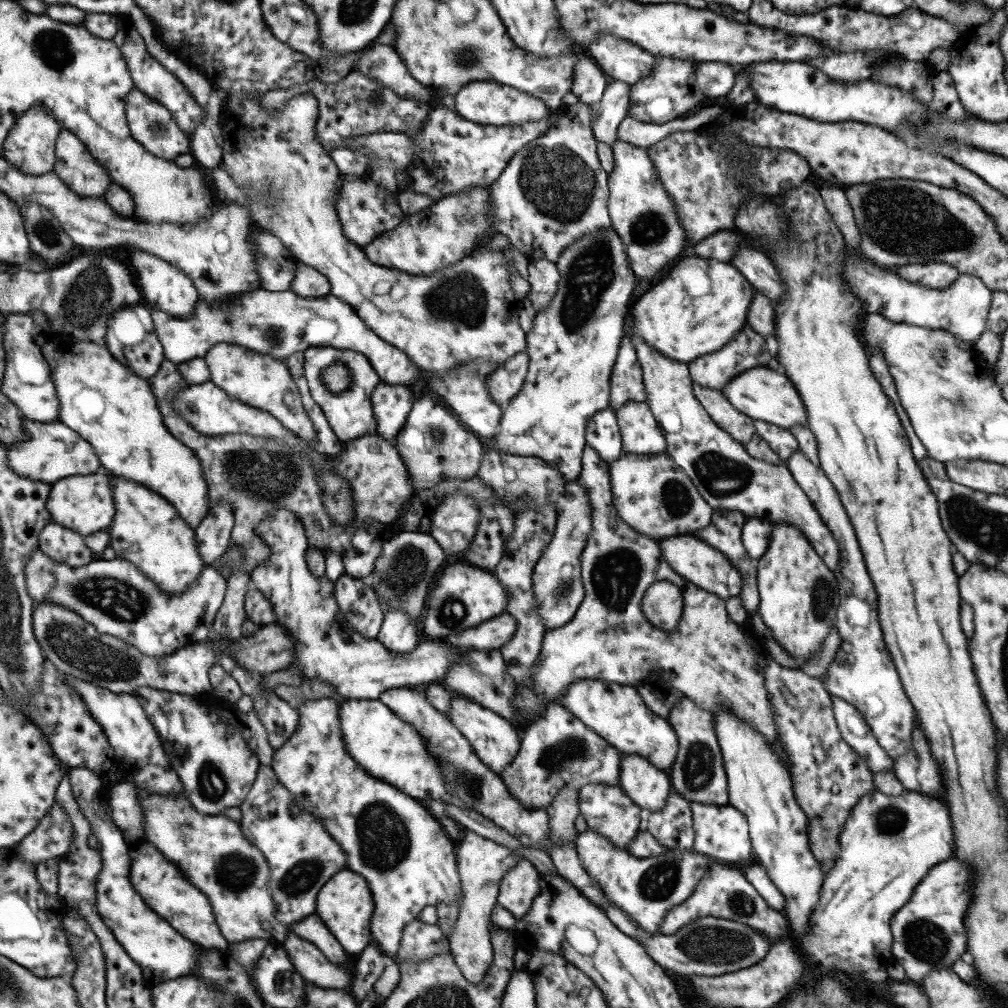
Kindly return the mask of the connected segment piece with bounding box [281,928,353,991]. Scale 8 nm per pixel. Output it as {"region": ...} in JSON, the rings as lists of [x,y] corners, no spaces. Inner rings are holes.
{"region":[[[288,928],[281,946],[285,949],[293,968],[305,982],[320,988],[342,991],[351,984],[352,968],[333,966],[315,945],[301,939],[291,928]]]}

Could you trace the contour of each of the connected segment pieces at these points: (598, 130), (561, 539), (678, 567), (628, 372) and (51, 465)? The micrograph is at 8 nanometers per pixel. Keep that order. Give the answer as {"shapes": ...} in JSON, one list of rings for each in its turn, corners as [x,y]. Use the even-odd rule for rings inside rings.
{"shapes":[[[[614,80],[605,85],[601,100],[592,109],[594,117],[590,121],[590,127],[595,140],[608,144],[610,147],[617,140],[617,125],[626,117],[629,87],[629,84],[620,80]]],[[[567,481],[563,485],[562,494],[554,504],[556,506],[554,533],[533,565],[531,573],[531,590],[537,605],[536,613],[547,630],[559,628],[569,622],[583,600],[580,554],[591,530],[591,507],[589,507],[589,501],[587,501],[587,495],[582,486],[579,486],[576,481]]],[[[694,534],[675,535],[657,541],[665,562],[681,577],[701,590],[715,594],[723,600],[737,597],[742,589],[742,576],[731,566],[725,555],[709,546]]],[[[625,334],[617,349],[617,356],[609,378],[609,399],[607,409],[612,411],[629,404],[629,402],[644,402],[641,370],[629,337]]],[[[25,417],[21,419],[21,427],[27,433],[28,439],[7,446],[3,444],[7,466],[15,474],[21,478],[30,478],[50,485],[65,477],[93,474],[101,470],[93,447],[73,433],[73,430],[67,429],[67,426],[58,420],[47,424],[31,421]]]]}

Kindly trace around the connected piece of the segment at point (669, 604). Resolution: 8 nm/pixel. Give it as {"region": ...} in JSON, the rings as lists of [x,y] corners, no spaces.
{"region":[[[652,582],[642,594],[640,609],[655,628],[671,632],[681,618],[682,592],[671,582]]]}

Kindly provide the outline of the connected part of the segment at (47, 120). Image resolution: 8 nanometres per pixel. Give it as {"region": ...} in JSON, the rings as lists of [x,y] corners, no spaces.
{"region":[[[32,106],[12,123],[1,147],[2,158],[23,174],[39,175],[52,170],[56,162],[54,142],[61,130],[50,111],[42,106]]]}

